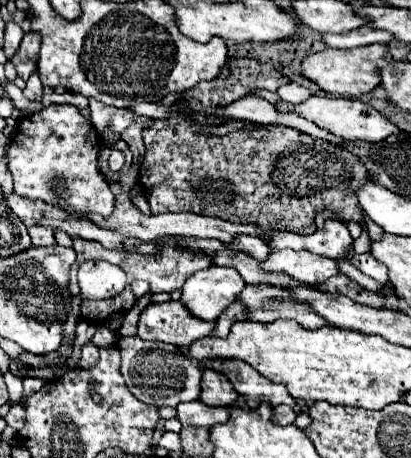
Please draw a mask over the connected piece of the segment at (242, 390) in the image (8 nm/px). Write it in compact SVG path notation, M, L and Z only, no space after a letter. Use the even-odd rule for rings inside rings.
M213 360L205 362L205 368L213 368L217 372L223 372L227 380L233 384L237 394L241 394L249 408L259 406L261 402L275 404L289 404L293 410L299 412L299 406L295 404L295 398L287 394L285 386L279 386L267 378L263 378L255 368L247 366L247 362L239 360Z

